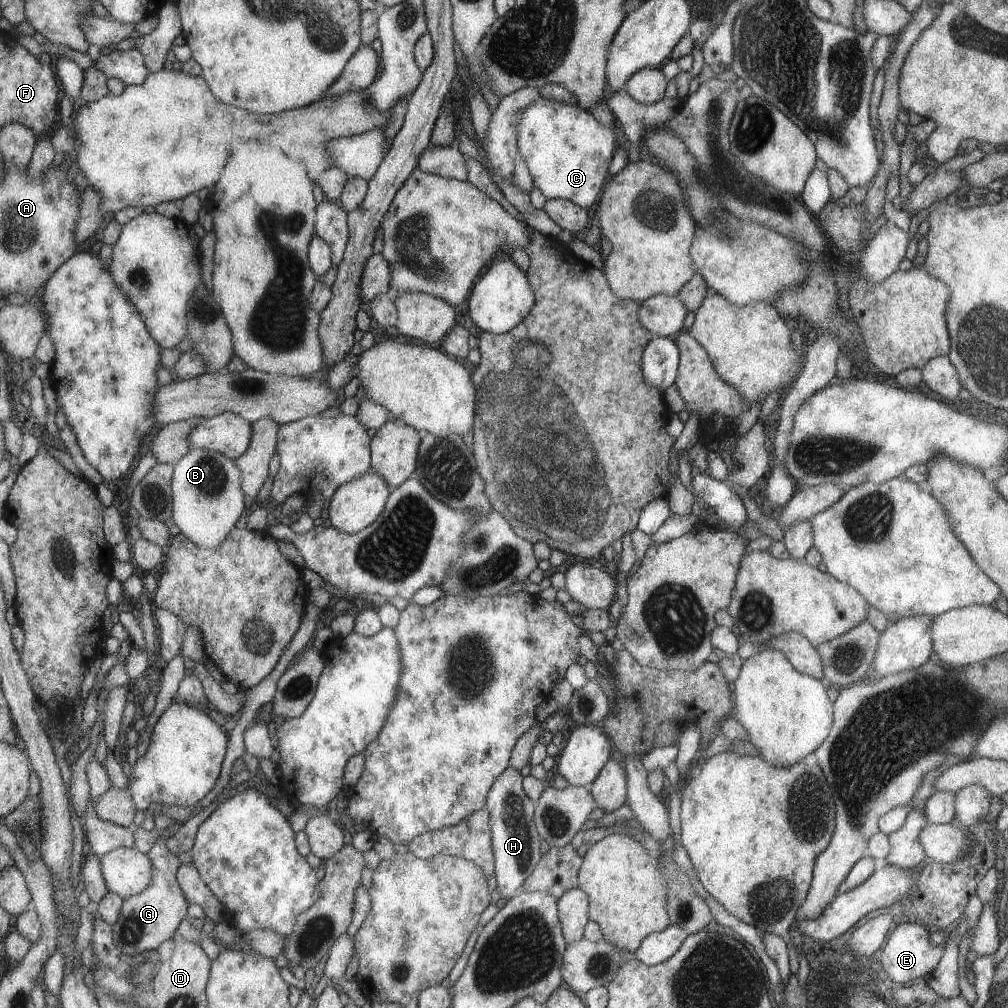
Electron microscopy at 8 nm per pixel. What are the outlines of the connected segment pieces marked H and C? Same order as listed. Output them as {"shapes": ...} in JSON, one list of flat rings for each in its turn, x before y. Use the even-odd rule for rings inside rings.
{"shapes":[[[509,765,490,788,486,796,486,804,489,812,489,827,491,828,491,848,493,848,494,876,497,886,495,890,501,896,500,904,514,897,525,881,525,878,533,871,533,866,540,858,539,836,533,824,534,802,523,793,522,777,519,770]],[[539,96,533,104,525,106,517,120,519,122,515,130,515,144,523,164,527,166,532,186,541,192,545,200,559,198,574,203,576,206,590,209,601,192,605,170,615,148,613,130,605,128,606,123,599,123,589,111,579,108,576,104,563,104,542,96]]]}

